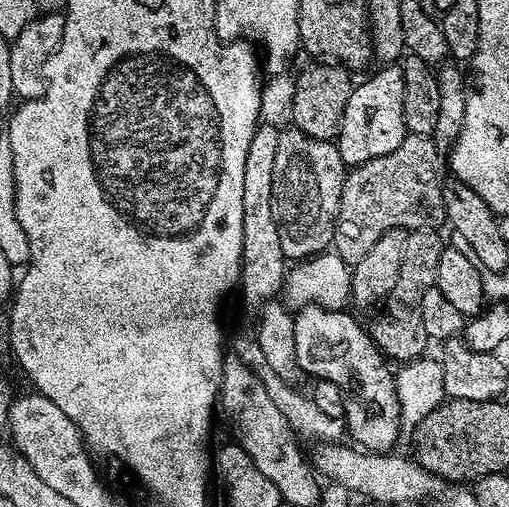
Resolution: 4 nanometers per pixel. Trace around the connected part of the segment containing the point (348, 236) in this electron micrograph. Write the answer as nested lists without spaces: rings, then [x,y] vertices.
[[[405,135],[404,141],[390,150],[390,154],[382,154],[382,158],[374,158],[365,164],[355,165],[345,175],[342,186],[340,209],[336,215],[336,229],[332,235],[334,251],[353,266],[362,262],[366,254],[374,247],[374,242],[394,228],[405,230],[436,230],[445,223],[444,214],[444,182],[446,172],[440,169],[442,154],[431,136]]]

